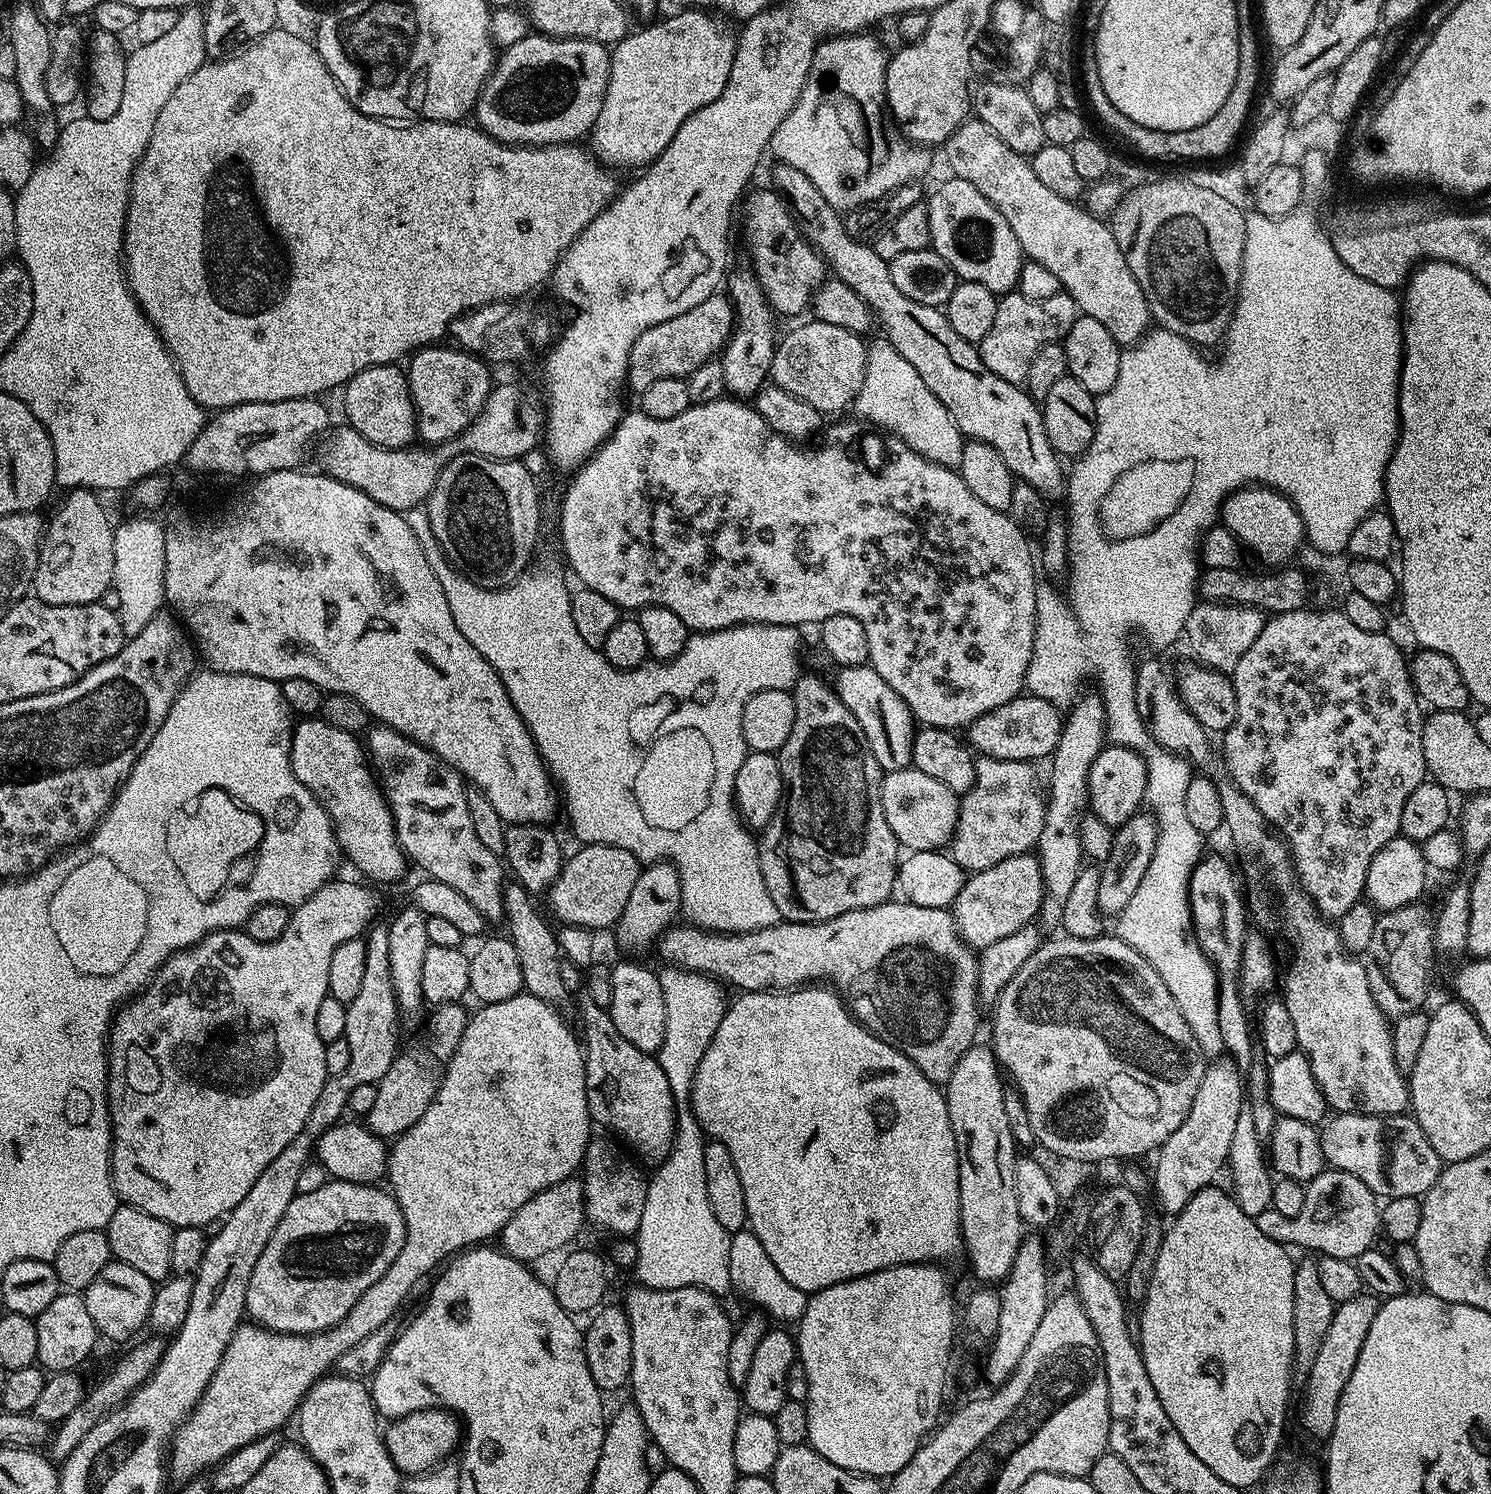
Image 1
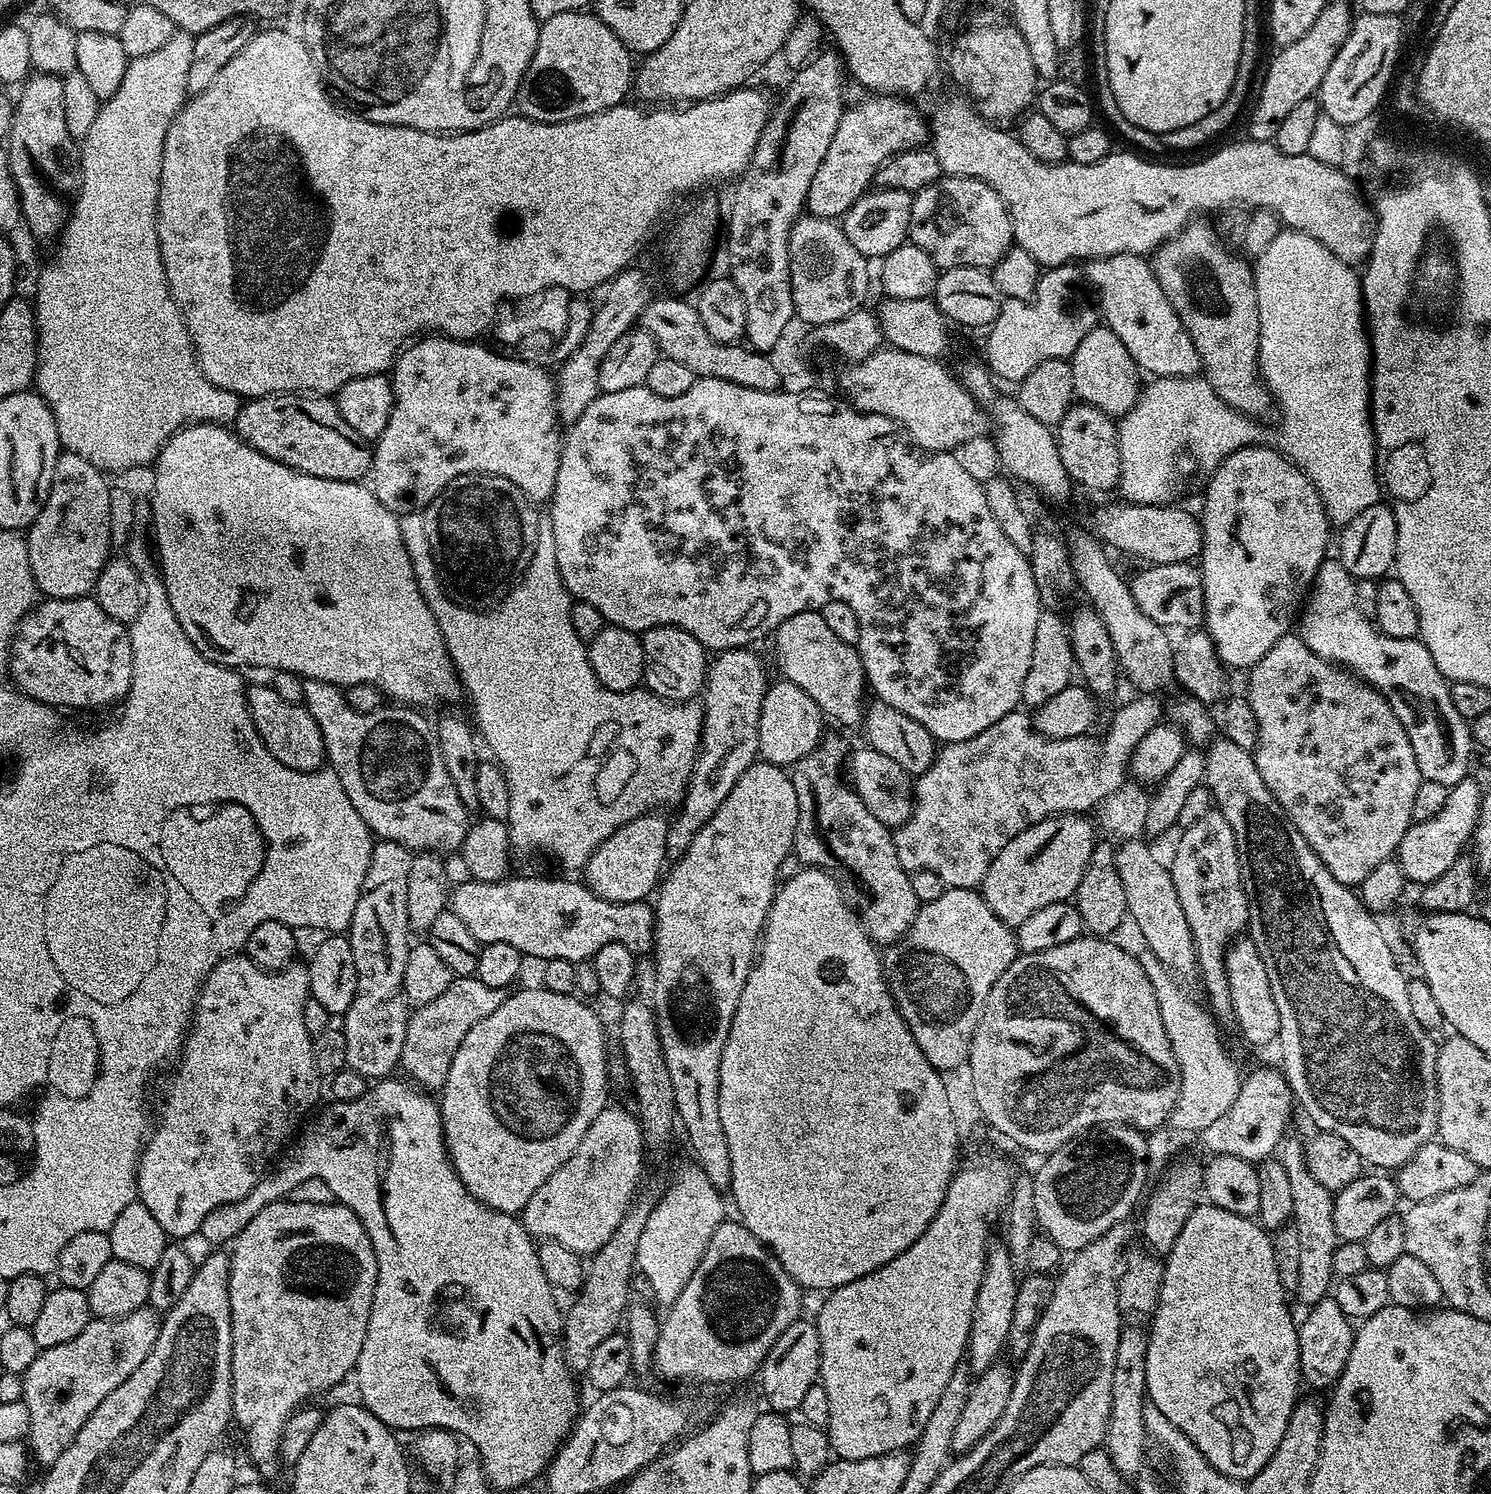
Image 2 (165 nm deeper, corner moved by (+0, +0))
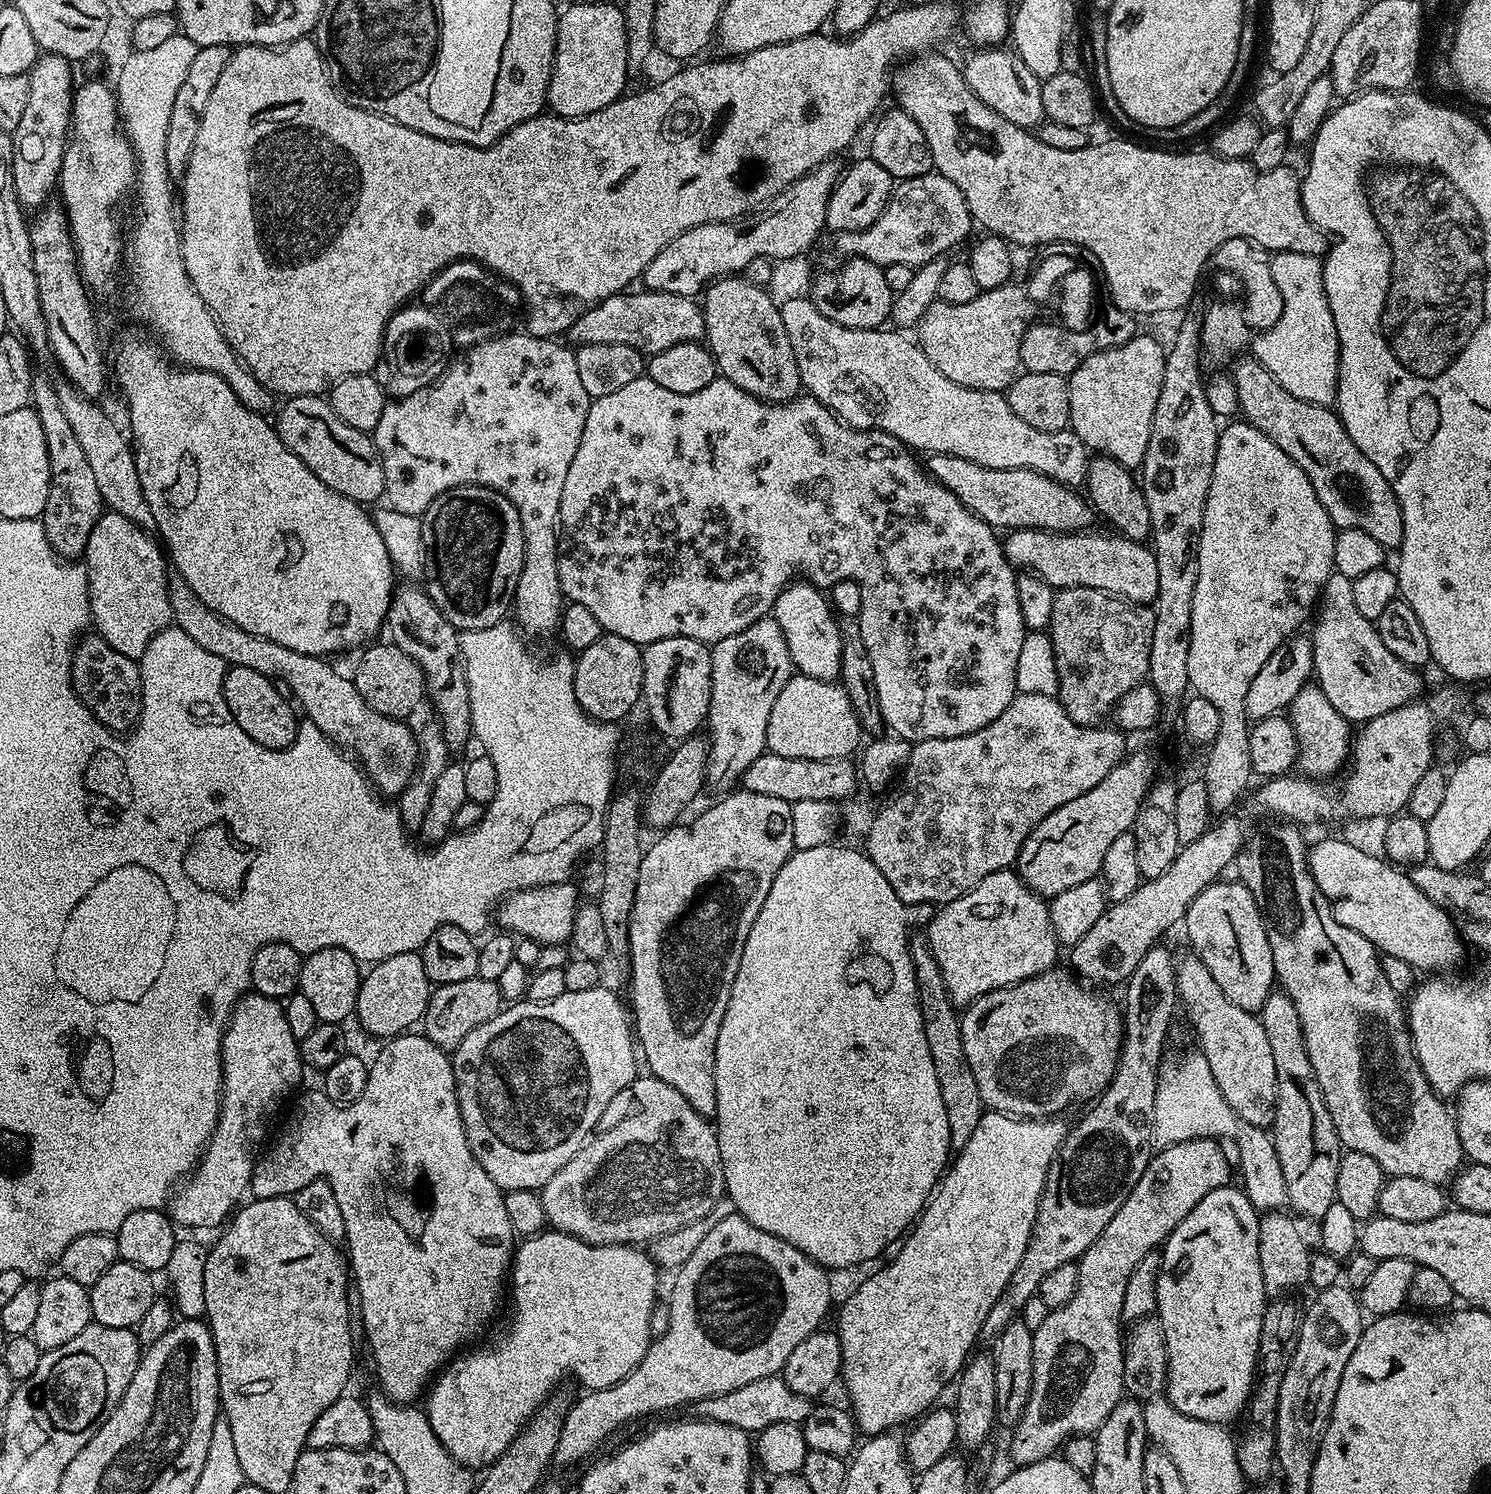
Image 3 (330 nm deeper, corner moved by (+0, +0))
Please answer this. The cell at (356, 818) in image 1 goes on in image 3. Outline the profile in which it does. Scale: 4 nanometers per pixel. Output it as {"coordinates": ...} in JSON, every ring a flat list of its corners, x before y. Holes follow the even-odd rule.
{"coordinates":[[231,666,224,674,224,697,230,714,234,714,234,722,238,722,254,742,267,748,285,748,294,742,298,727,297,709,290,700,278,694,269,677,247,666]]}

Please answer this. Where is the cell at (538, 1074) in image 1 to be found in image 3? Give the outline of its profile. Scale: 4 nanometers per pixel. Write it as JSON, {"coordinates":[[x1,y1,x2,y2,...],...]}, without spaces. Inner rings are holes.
{"coordinates":[[601,986,594,990,582,990,581,992,564,992,562,998,554,998,554,1002,542,1002,535,1004,525,999,523,1002,512,1002,500,1009,496,1016,490,1018,488,1022,483,1022,477,1029,470,1031,466,1038,463,1038,461,1044,451,1053,452,1069,454,1070,454,1078,456,1079,456,1093,458,1094,458,1102,460,1103,460,1113,462,1114,462,1122,466,1126,466,1138,470,1142,470,1150,474,1150,474,1158,478,1158,478,1162,482,1166,482,1170,486,1170,486,1174,490,1174,490,1178,504,1192,513,1192,514,1190,540,1190,543,1189,546,1182,550,1182,550,1178,554,1178,554,1174,558,1174,558,1170,562,1170,562,1166,566,1166,566,1162,570,1162,570,1158,574,1158,574,1154,580,1147,597,1131,600,1119,604,1116,604,1111,611,1106,616,1100,619,1092,627,1093,632,1087,633,1080,638,1075,636,1069,636,1060,638,1064,638,1048,634,1043,634,1032,630,1027,630,1012,627,1007,620,1005,620,1000,611,992,607,986]]}

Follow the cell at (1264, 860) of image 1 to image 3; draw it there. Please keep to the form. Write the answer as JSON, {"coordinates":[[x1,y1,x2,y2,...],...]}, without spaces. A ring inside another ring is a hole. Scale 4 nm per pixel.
{"coordinates":[[1280,822,1277,825,1277,828,1269,836,1249,835,1234,864,1235,867,1240,867,1239,883,1245,884,1250,890,1250,894,1254,894,1256,905,1260,907,1260,914,1263,916,1268,930,1268,941,1274,958,1276,980,1298,1010,1298,1018,1302,1022,1302,1034,1306,1042,1306,1054,1310,1058,1310,1066,1314,1066,1316,1080,1320,1084,1326,1106,1330,1109,1330,1118,1334,1122,1340,1143,1347,1151,1370,1154,1370,1158,1374,1158,1374,1162,1378,1162,1378,1166,1382,1166,1382,1170,1389,1177,1406,1175,1407,1177,1422,1178,1425,1182,1441,1186,1447,1185,1461,1171,1466,1157,1462,1150,1462,1142,1458,1138,1458,1126,1453,1109,1449,1105,1447,1108,1444,1105,1447,1103,1430,1086,1416,1053,1412,1051,1412,1031,1408,1029,1405,1001,1402,999,1401,993,1396,992,1394,986,1390,986,1390,982,1386,982,1386,974,1380,965,1382,956,1377,948,1366,938,1362,938,1362,934,1358,934,1358,930,1350,930,1350,926,1342,926,1342,922,1338,922,1338,918,1334,918,1334,914,1330,910,1330,902,1324,897,1318,882,1314,882,1312,877,1312,871,1308,865,1310,848,1307,843,1304,845,1304,836,1300,833,1303,831,1291,822]]}

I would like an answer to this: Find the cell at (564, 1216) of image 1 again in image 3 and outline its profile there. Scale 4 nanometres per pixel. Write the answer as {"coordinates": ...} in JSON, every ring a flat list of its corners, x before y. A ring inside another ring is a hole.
{"coordinates":[[651,1074,637,1075,632,1082,631,1096,636,1109,605,1132,597,1131,577,1150,574,1158,544,1184,540,1192,542,1206,555,1231,570,1234,587,1244,640,1246,706,1218,725,1199,722,1154,718,1150,713,1121,698,1114,674,1086]]}

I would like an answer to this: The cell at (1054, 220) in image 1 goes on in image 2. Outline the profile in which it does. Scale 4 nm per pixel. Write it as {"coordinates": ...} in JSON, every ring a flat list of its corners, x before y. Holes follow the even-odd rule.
{"coordinates":[[1114,254,1102,256,1098,260,1087,261,1088,280,1096,291,1096,300,1100,303,1100,312,1104,315,1103,323,1118,338,1122,338,1122,346,1130,350,1136,367,1151,377,1162,376,1196,376,1200,371,1198,352,1194,350,1194,342,1190,342,1190,334,1182,326,1178,314,1174,314,1174,306,1170,306,1170,298,1162,294,1162,286,1158,286,1158,278,1154,274,1151,263,1143,256]]}

